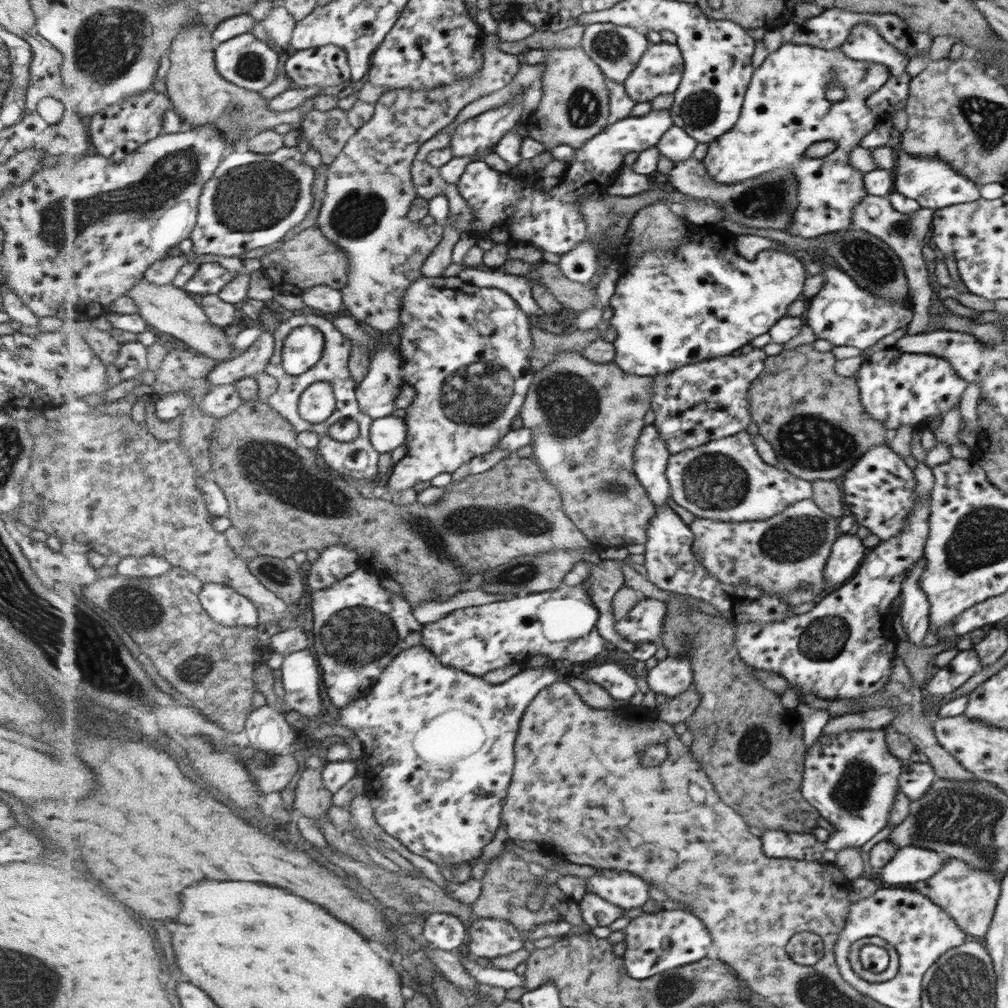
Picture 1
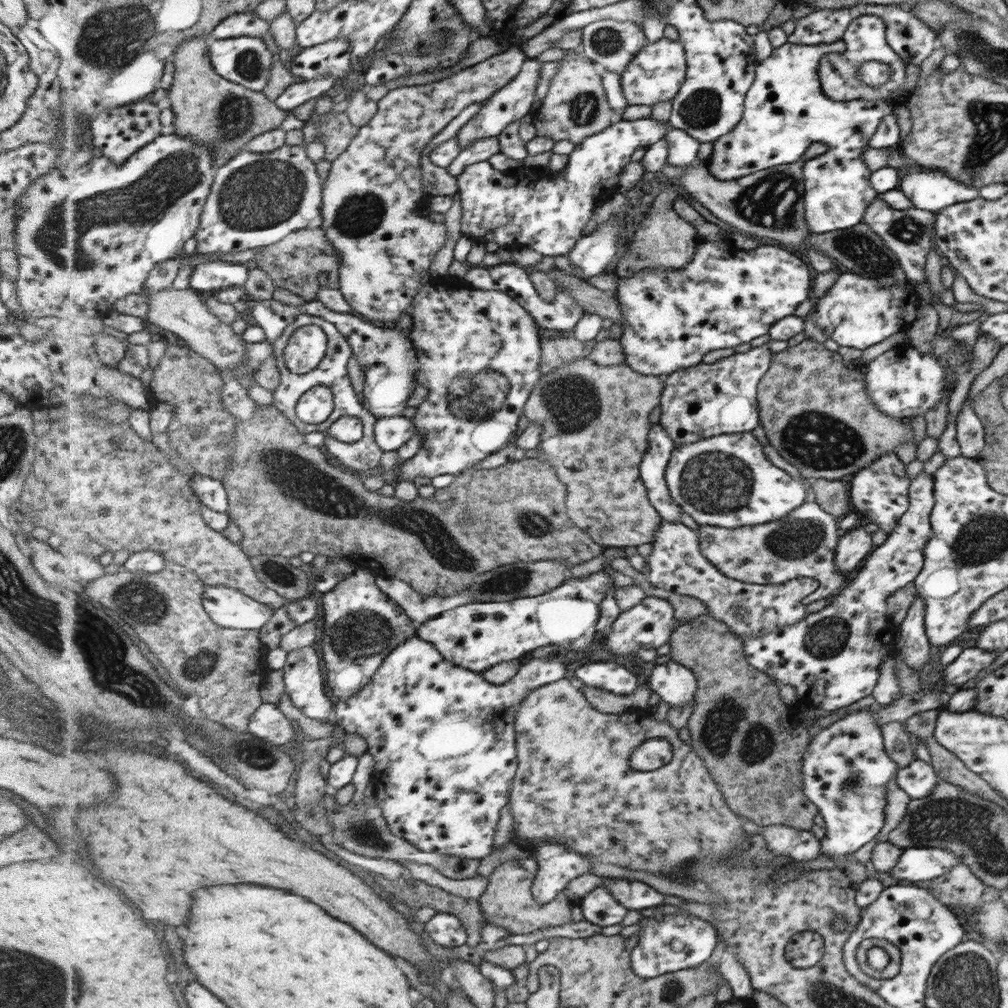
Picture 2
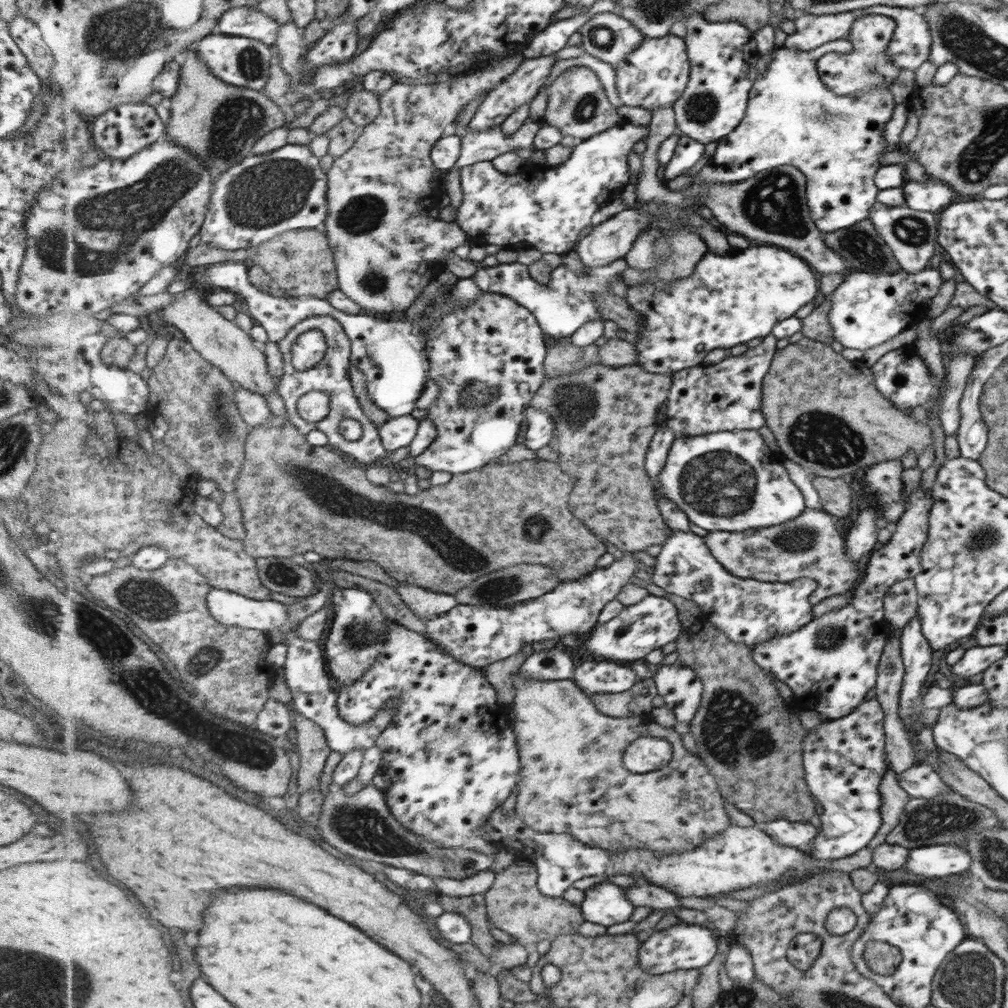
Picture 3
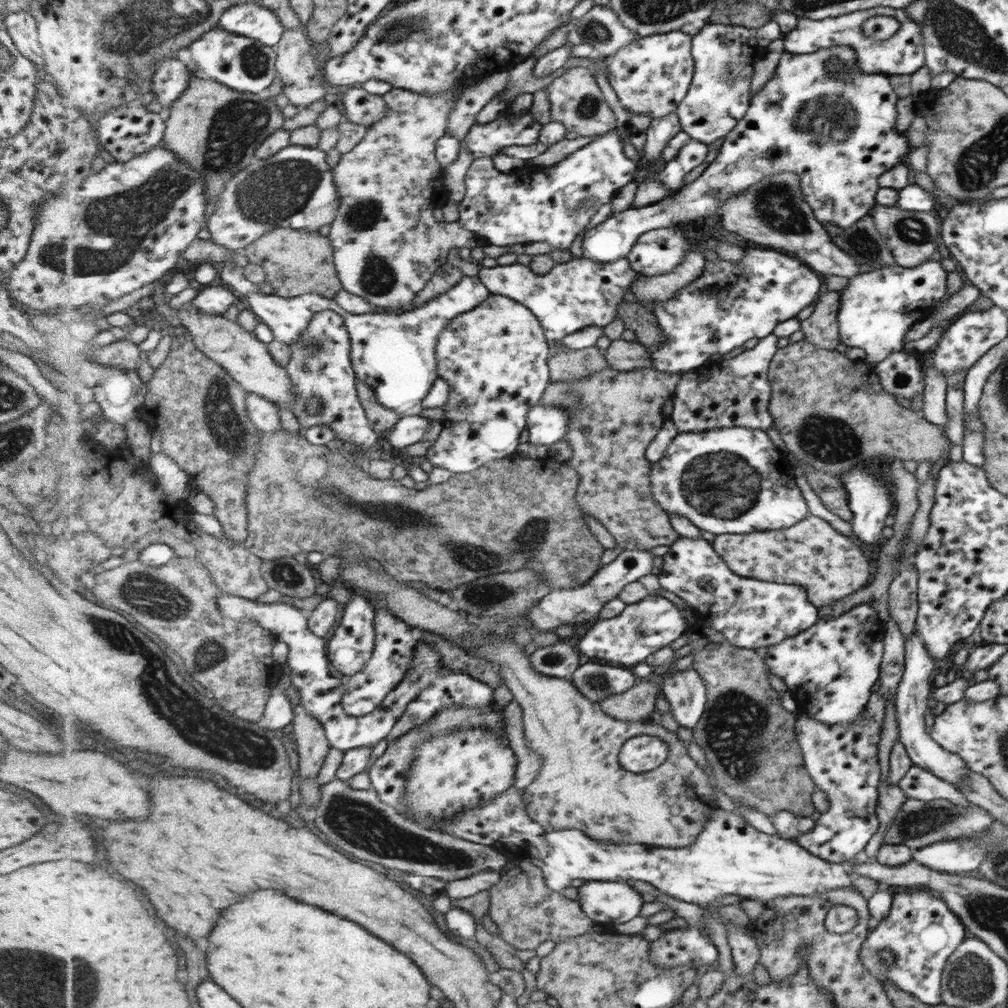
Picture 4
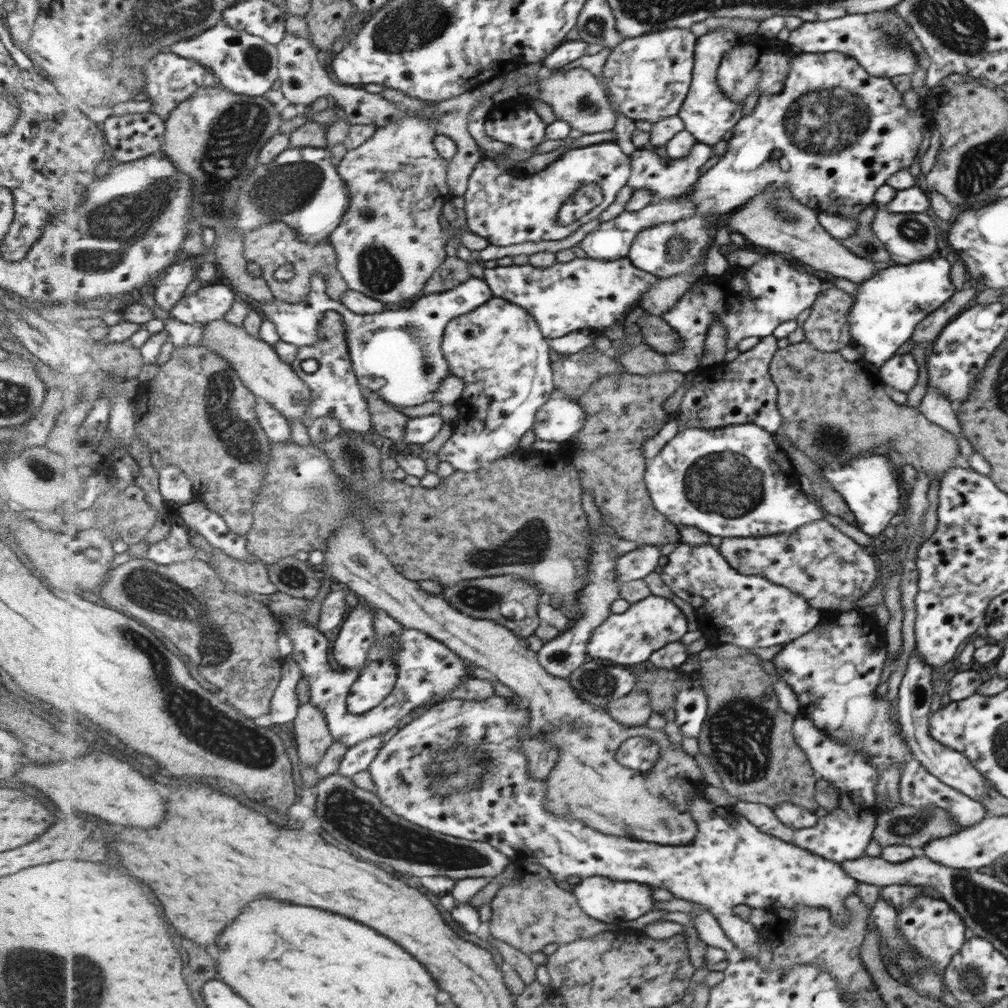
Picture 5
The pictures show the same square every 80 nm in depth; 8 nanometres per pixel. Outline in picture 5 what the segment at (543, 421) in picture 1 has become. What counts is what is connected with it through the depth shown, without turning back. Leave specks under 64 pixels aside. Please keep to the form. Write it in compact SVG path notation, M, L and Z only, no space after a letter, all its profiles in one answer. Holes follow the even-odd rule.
M673 370L657 375L615 373L602 376L579 398L561 394L571 401L581 402L581 407L589 414L585 428L571 443L583 489L592 492L600 514L604 518L610 516L613 527L624 541L637 542L641 547L682 542L680 530L653 502L645 482L649 460L645 459L641 448L666 426L667 412L663 404L685 382L685 375Z

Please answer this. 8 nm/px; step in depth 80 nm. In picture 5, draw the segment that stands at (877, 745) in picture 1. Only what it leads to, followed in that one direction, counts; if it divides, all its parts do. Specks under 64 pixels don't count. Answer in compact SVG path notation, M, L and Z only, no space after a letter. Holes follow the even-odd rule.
M799 716L793 723L793 736L796 736L796 743L808 755L813 772L817 773L818 778L830 782L837 788L837 806L817 818L813 826L799 830L787 828L778 822L774 811L763 804L736 800L732 806L733 809L756 825L761 832L808 849L809 852L816 853L825 860L841 863L844 860L859 858L871 840L871 832L876 826L876 782L880 770L869 763L867 754L857 752L853 747L840 745L836 742L836 738L828 737L803 716Z

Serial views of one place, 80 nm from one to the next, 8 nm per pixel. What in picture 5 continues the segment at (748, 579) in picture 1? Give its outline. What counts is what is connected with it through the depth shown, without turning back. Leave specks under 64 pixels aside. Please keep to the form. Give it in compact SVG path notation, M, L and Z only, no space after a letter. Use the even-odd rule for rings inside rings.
M816 520L816 523L805 524L796 531L781 533L773 536L761 536L761 538L725 538L719 545L724 557L729 564L742 575L759 575L773 584L784 585L792 589L798 595L804 597L813 608L820 613L823 611L834 612L837 609L841 613L855 609L854 600L864 595L873 588L873 582L877 578L877 568L871 560L871 556L865 552L864 547L855 543L851 538L834 528L827 520Z

